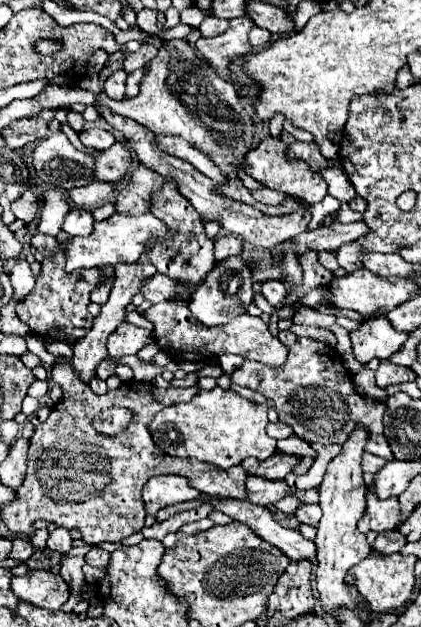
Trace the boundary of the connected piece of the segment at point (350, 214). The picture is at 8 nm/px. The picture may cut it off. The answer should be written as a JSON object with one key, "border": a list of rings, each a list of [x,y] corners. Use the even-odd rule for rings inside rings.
{"border":[[[342,203],[342,205],[340,205],[340,209],[338,209],[334,215],[336,215],[336,219],[338,219],[338,221],[342,221],[342,223],[356,221],[356,217],[360,217],[360,213],[352,211],[352,209],[348,207],[348,203]]]}

